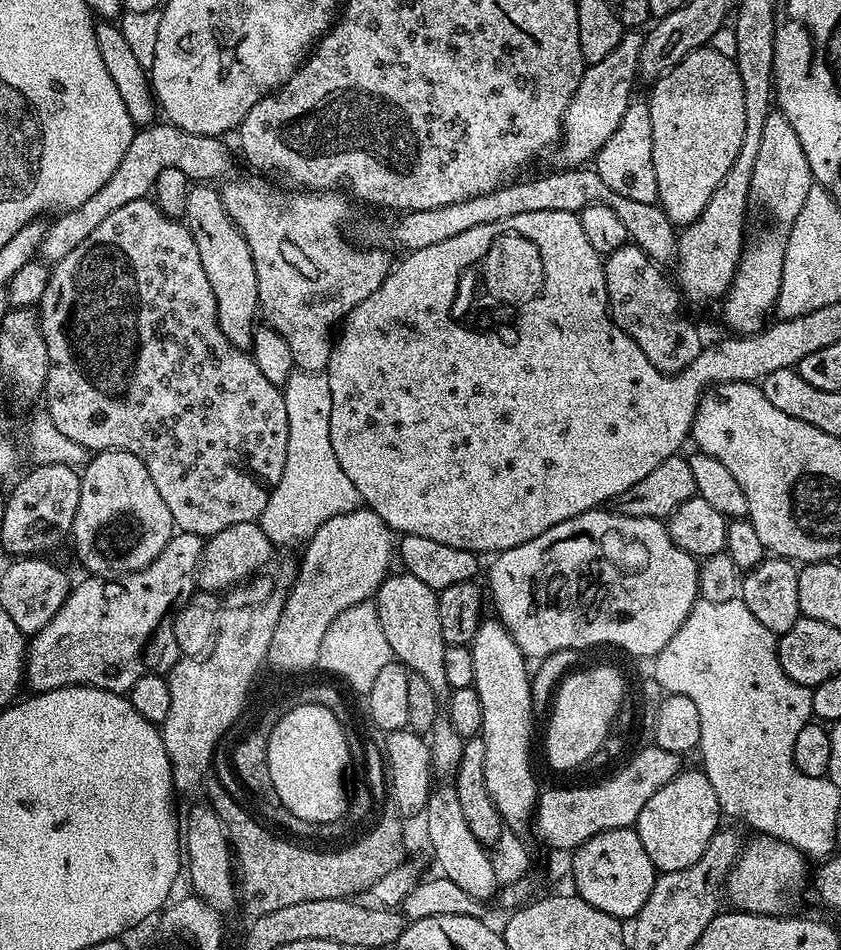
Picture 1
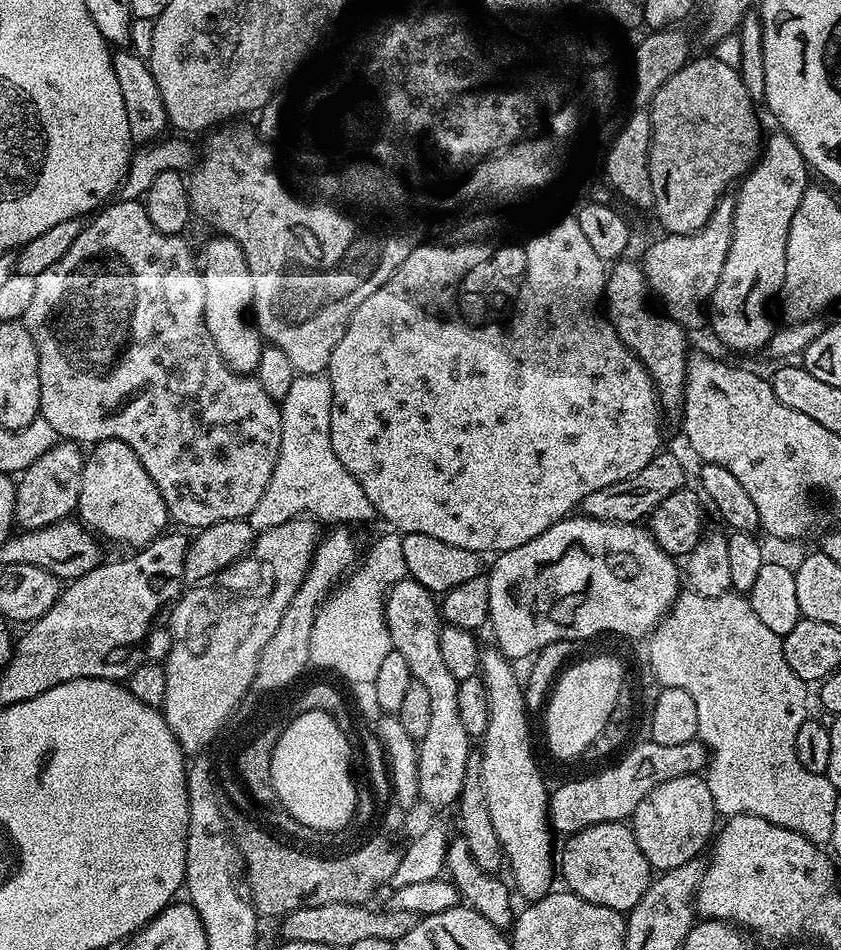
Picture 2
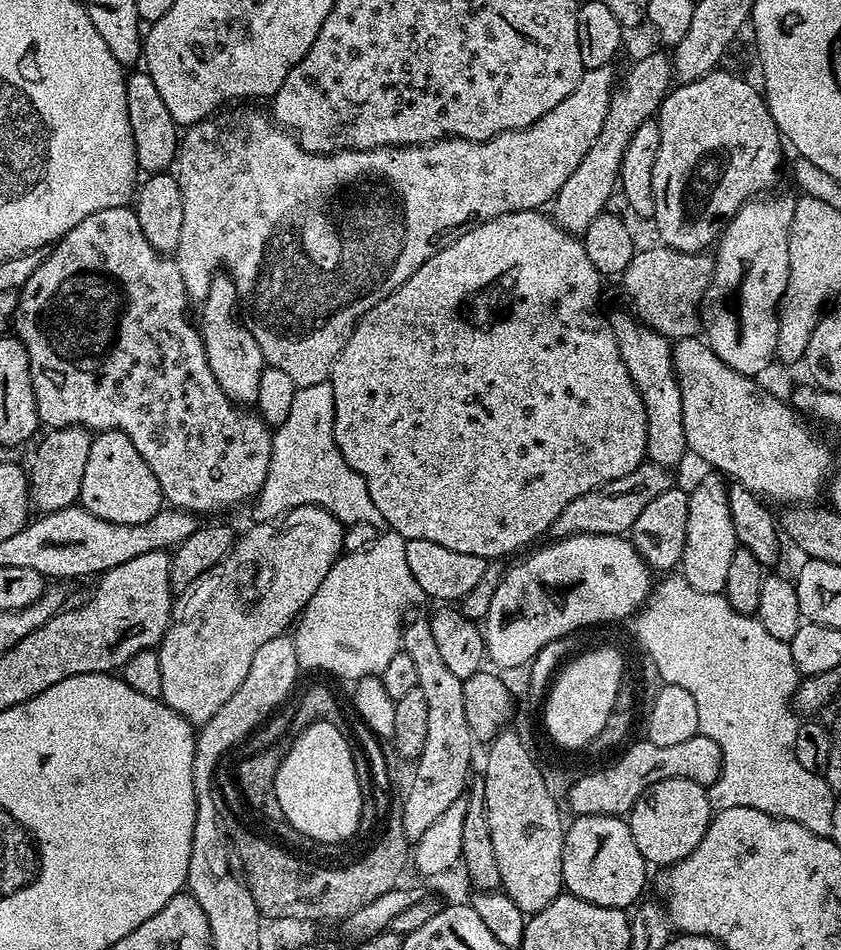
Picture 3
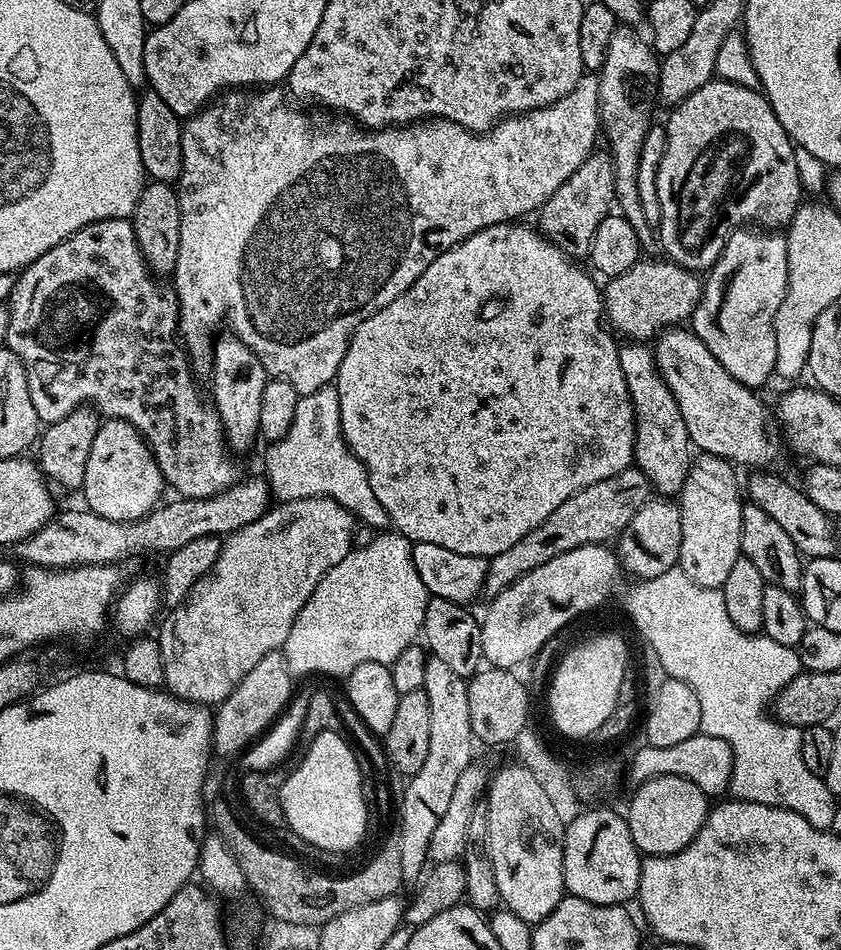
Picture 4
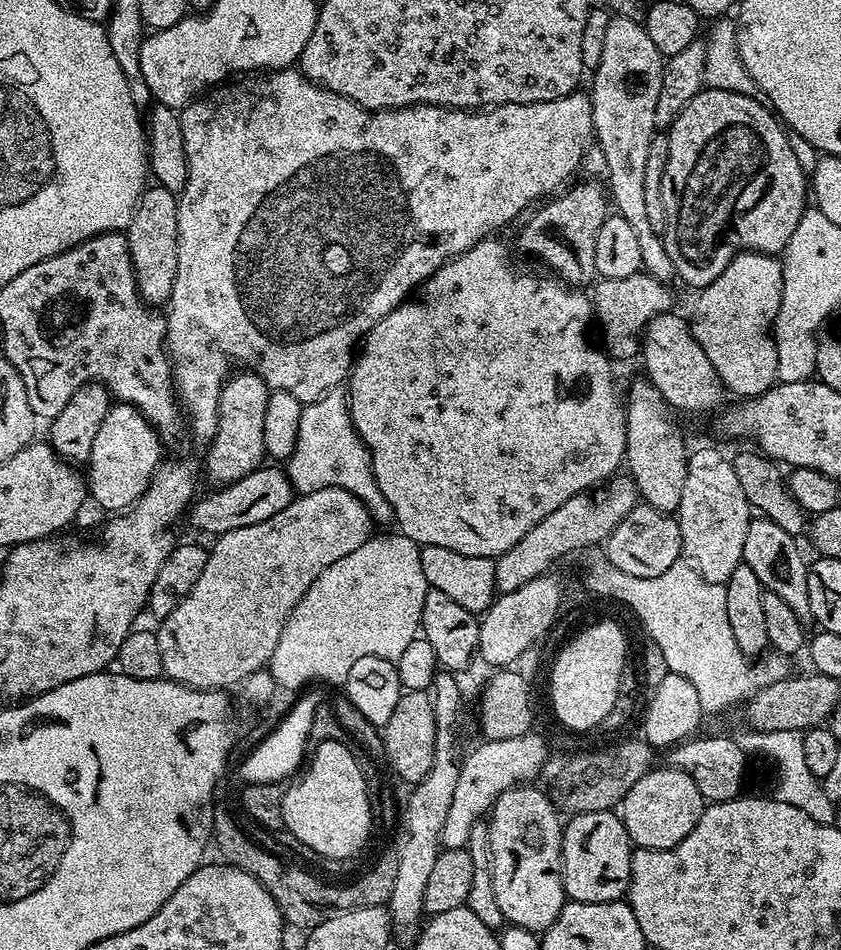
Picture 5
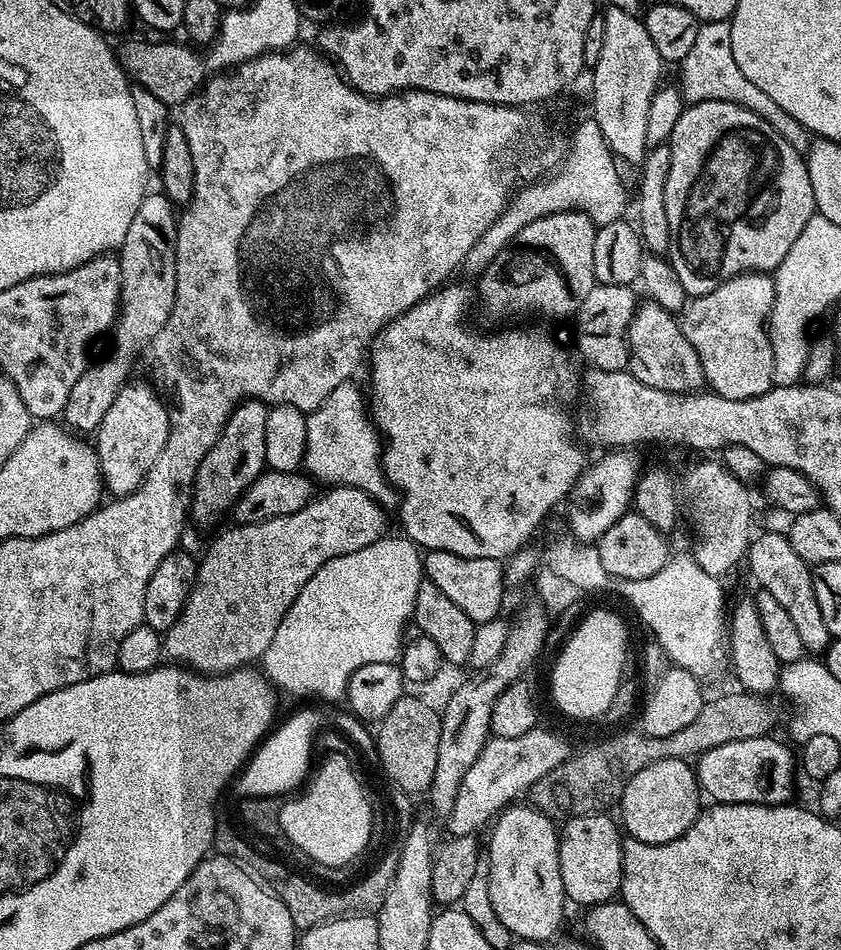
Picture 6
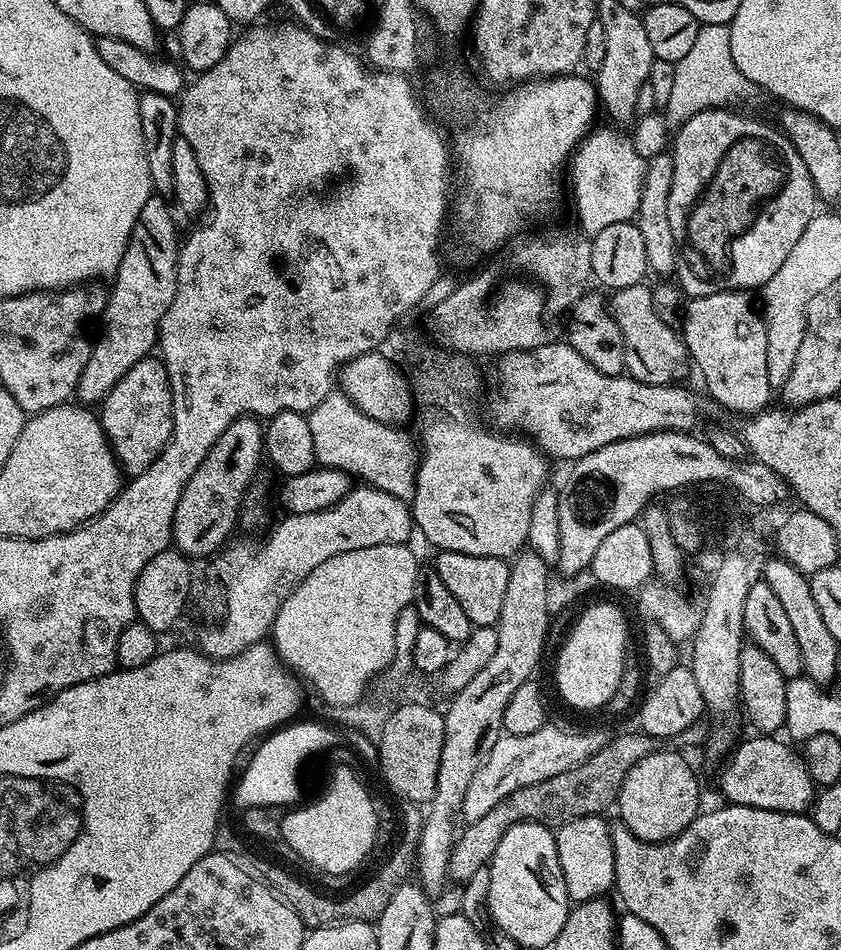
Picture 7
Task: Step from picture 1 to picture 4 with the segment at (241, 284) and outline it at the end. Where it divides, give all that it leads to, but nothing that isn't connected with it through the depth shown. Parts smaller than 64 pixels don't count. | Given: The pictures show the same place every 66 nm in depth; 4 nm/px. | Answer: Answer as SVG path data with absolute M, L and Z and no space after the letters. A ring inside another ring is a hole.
M224 334L224 337L221 335L219 339L213 343L212 346L212 371L210 373L210 379L212 379L212 396L210 392L210 400L214 405L216 412L220 416L220 421L224 427L224 439L228 442L229 449L237 450L236 448L248 448L251 446L255 440L258 440L260 436L260 415L262 414L262 390L266 390L268 381L270 379L268 371L262 366L262 362L258 362L258 354L254 354L254 350L250 350L250 346L246 346L242 343L239 338L231 334Z

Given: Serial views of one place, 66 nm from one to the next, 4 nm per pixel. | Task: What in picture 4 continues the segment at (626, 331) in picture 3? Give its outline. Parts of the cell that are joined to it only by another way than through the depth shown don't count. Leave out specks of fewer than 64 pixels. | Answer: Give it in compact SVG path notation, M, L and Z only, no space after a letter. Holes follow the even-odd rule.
M628 342L620 348L622 374L626 378L626 390L630 390L630 402L636 415L636 441L634 464L646 474L653 489L661 497L672 498L683 490L688 471L694 459L694 445L686 430L686 421L674 394L656 365L656 353L647 343Z

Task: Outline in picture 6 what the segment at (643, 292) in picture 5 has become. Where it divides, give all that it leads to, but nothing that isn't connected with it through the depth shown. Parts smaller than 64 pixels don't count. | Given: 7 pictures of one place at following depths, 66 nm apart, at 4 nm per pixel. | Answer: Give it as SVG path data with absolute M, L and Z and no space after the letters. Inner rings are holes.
M597 282L594 290L582 298L580 309L574 314L576 348L589 360L589 365L605 368L608 372L622 372L629 367L632 350L628 346L628 327L638 307L636 290L627 284Z

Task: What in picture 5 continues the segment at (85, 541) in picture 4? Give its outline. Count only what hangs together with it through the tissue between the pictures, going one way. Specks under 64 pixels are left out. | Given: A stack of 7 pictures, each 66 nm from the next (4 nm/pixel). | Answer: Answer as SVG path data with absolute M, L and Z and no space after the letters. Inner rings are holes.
M268 467L256 468L250 474L246 474L246 478L238 478L238 482L219 487L210 496L201 495L191 505L186 520L198 531L209 532L209 537L215 538L230 530L242 530L242 526L266 522L266 518L274 518L274 514L282 514L282 510L286 510L286 506L290 506L294 499L294 489L283 467Z

